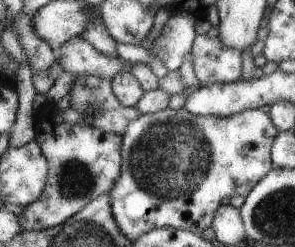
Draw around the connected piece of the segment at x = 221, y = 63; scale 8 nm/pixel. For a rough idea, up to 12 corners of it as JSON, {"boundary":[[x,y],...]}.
{"boundary":[[198,38],[190,60],[202,86],[237,82],[242,51]]}

